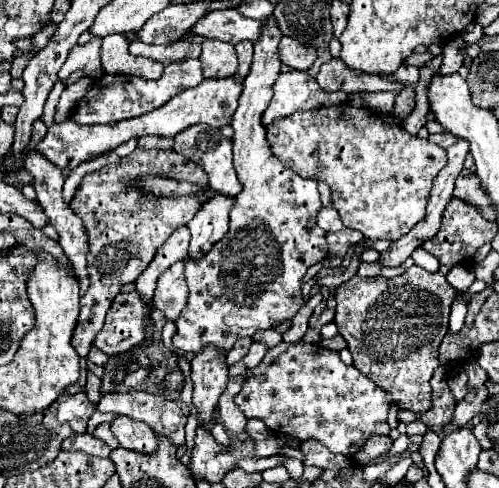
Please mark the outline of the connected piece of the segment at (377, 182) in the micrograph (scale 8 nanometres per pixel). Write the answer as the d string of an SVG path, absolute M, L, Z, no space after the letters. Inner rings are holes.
M351 104L323 106L315 110L297 110L287 118L277 118L267 126L267 142L271 152L283 166L303 178L323 180L331 188L333 208L339 212L347 228L363 232L369 240L399 240L419 220L423 220L429 192L439 170L447 164L445 150L429 140L419 140L405 132L401 124L387 124L381 114Z

